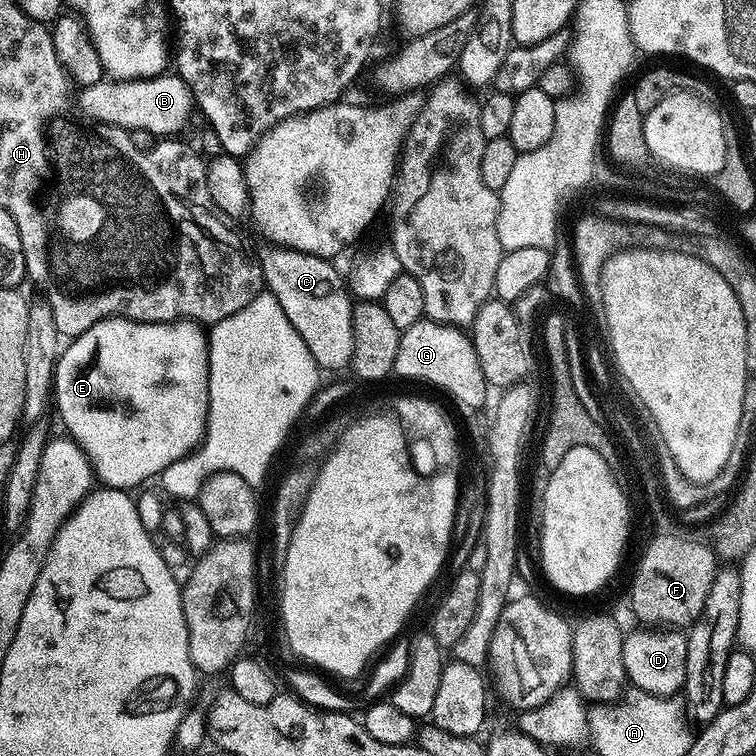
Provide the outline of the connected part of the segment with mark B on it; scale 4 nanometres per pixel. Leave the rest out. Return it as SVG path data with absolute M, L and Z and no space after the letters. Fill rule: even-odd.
M163 72L142 80L103 79L83 87L78 104L86 110L94 110L96 119L108 126L120 126L131 132L150 132L156 138L180 134L194 116L195 98L186 81L174 72Z

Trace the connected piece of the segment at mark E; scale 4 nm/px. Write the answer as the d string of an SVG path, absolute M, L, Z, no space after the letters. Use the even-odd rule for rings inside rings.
M113 316L111 320L103 320L80 336L69 339L63 345L56 363L56 379L54 381L54 408L60 411L60 420L68 427L67 435L72 437L83 448L91 461L95 475L101 485L112 490L139 489L143 480L159 477L160 473L170 466L170 462L178 462L183 456L197 447L203 439L204 426L208 422L208 338L205 329L195 320L174 320L170 324L143 324L137 320L123 320L121 316Z

